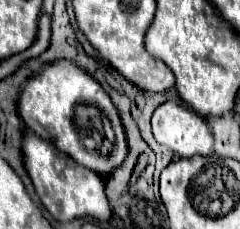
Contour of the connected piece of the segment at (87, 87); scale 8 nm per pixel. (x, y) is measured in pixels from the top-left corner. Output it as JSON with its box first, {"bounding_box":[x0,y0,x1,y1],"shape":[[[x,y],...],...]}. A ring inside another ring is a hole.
{"bounding_box":[17,58,127,174],"shape":[[[59,58],[59,60],[53,60],[53,62],[45,64],[41,72],[33,74],[25,82],[25,86],[23,86],[21,94],[19,94],[17,106],[19,106],[19,114],[21,114],[21,118],[25,122],[25,126],[29,130],[39,134],[41,138],[51,138],[51,140],[55,138],[53,142],[61,152],[69,154],[73,160],[77,160],[79,164],[95,170],[97,174],[111,174],[111,170],[117,168],[123,162],[125,154],[127,154],[123,126],[121,126],[121,120],[119,120],[119,114],[117,114],[115,106],[111,104],[109,94],[99,86],[99,82],[95,78],[91,78],[73,60]],[[79,104],[93,104],[109,118],[109,122],[111,122],[111,126],[115,130],[115,136],[117,136],[115,150],[111,154],[105,156],[105,154],[99,154],[95,150],[87,150],[81,144],[81,140],[77,136],[77,130],[75,130],[75,106],[79,106]]]}

